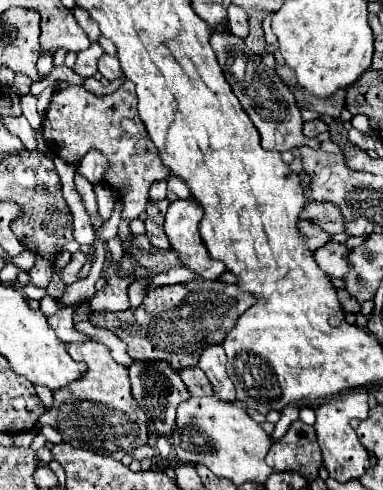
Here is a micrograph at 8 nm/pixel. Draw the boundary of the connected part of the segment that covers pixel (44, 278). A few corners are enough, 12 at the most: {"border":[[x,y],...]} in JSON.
{"border":[[37,253],[29,271],[31,285],[47,287],[55,255]]}

